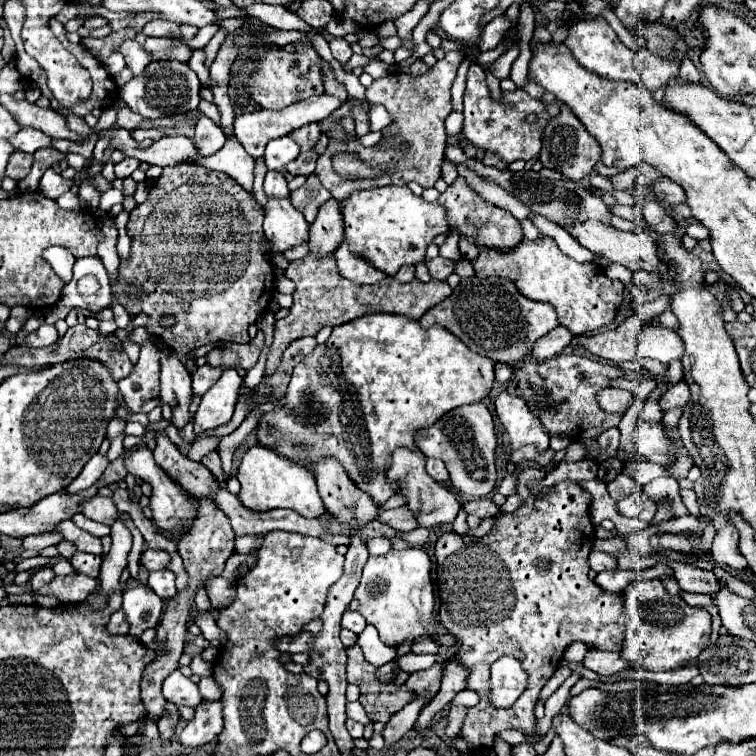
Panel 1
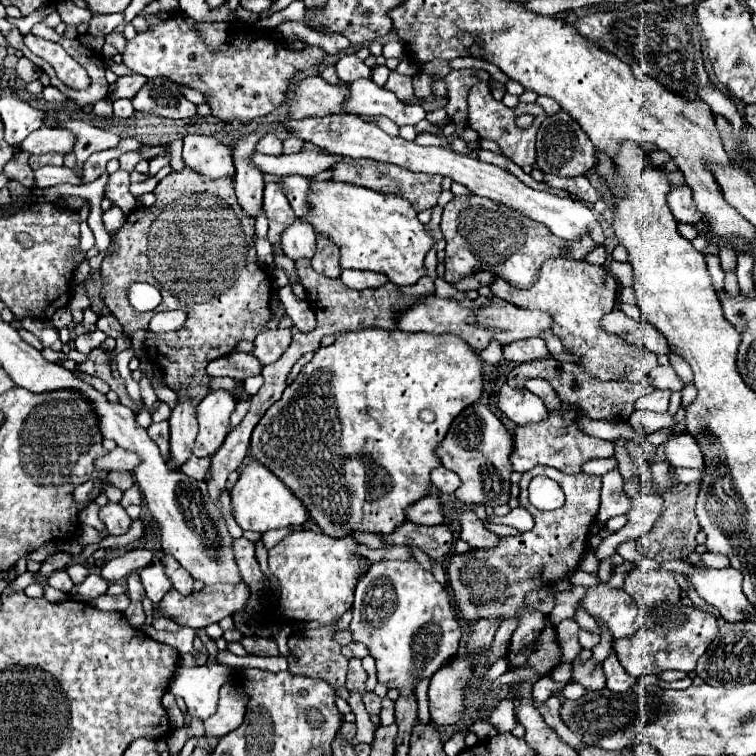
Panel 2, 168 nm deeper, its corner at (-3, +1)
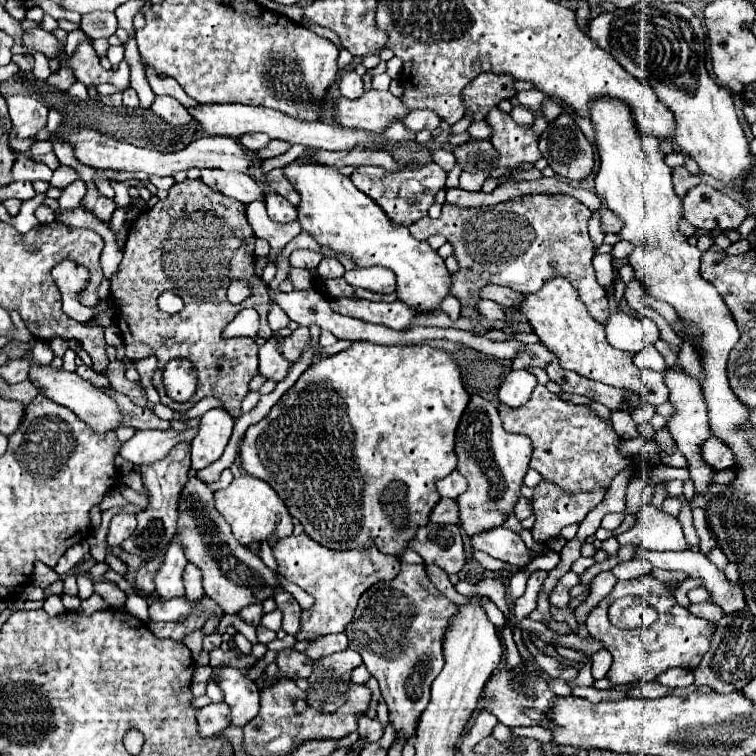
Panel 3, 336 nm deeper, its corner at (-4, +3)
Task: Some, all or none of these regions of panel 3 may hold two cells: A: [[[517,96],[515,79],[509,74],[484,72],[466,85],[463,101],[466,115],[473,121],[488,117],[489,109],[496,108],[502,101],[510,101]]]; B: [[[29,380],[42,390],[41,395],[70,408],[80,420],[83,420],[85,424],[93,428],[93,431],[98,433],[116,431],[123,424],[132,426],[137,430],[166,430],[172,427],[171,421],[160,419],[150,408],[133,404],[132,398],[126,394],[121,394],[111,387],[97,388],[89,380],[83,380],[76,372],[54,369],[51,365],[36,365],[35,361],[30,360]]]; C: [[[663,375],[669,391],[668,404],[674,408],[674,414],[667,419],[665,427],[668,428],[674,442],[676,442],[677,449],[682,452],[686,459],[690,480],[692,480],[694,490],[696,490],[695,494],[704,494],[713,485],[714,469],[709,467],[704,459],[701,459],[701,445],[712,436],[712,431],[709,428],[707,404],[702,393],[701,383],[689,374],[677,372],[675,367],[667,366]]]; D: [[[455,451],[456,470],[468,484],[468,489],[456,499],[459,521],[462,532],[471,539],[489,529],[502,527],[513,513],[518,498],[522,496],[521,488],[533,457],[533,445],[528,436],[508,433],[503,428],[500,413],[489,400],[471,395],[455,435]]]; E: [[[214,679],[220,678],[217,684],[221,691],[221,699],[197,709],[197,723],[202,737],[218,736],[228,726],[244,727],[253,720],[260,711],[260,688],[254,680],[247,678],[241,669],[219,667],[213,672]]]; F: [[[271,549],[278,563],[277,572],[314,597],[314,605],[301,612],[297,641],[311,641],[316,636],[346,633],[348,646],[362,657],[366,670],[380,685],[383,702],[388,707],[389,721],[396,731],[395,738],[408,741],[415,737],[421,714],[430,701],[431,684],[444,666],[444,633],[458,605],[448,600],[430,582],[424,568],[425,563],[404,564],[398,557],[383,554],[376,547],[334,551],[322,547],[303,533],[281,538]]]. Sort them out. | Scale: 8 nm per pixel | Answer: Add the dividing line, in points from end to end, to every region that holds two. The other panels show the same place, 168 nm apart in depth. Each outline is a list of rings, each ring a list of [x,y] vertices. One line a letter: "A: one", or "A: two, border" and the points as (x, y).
A: one
B: two, border (102, 390), (116, 402), (118, 410), (122, 414), (122, 420), (125, 423)
C: one
D: one
E: two, border (221, 698), (229, 709), (229, 722), (231, 724)
F: two, border (401, 562), (394, 577), (374, 583), (358, 598), (345, 632)

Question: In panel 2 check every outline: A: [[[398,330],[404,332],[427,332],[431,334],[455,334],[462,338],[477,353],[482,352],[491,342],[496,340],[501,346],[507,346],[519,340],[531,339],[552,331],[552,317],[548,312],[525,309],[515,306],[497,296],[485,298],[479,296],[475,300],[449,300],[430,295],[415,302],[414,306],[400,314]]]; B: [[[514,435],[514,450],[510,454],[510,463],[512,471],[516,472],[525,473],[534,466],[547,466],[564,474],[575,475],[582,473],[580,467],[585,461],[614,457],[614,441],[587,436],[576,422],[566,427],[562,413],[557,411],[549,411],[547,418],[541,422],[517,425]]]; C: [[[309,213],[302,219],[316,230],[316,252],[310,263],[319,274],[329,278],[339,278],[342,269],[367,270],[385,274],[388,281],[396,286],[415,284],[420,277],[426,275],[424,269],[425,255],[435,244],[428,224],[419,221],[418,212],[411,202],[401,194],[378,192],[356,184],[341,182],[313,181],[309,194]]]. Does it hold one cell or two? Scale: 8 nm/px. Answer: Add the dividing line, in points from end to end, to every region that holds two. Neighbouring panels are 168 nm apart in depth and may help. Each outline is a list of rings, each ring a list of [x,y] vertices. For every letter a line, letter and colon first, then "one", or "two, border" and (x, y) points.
A: one
B: one
C: two, border (316, 233), (323, 233), (338, 247), (339, 265), (342, 268)

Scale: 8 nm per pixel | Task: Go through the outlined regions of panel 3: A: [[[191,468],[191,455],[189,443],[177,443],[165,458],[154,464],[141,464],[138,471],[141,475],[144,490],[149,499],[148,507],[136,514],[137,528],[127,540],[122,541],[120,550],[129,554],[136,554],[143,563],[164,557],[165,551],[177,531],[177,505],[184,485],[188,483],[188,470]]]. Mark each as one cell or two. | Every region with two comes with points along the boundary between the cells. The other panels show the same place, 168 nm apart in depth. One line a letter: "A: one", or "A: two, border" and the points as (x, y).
A: one

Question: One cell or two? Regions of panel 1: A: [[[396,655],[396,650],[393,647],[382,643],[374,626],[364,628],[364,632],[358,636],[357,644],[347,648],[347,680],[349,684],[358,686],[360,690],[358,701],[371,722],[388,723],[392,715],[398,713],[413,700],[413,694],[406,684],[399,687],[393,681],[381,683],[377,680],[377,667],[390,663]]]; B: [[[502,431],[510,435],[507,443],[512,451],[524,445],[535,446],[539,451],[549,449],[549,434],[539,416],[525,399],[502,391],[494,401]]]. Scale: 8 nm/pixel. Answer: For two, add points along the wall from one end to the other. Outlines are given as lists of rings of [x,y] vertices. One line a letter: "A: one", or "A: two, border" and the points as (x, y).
A: two, border (357, 643), (363, 656), (376, 667)
B: one

